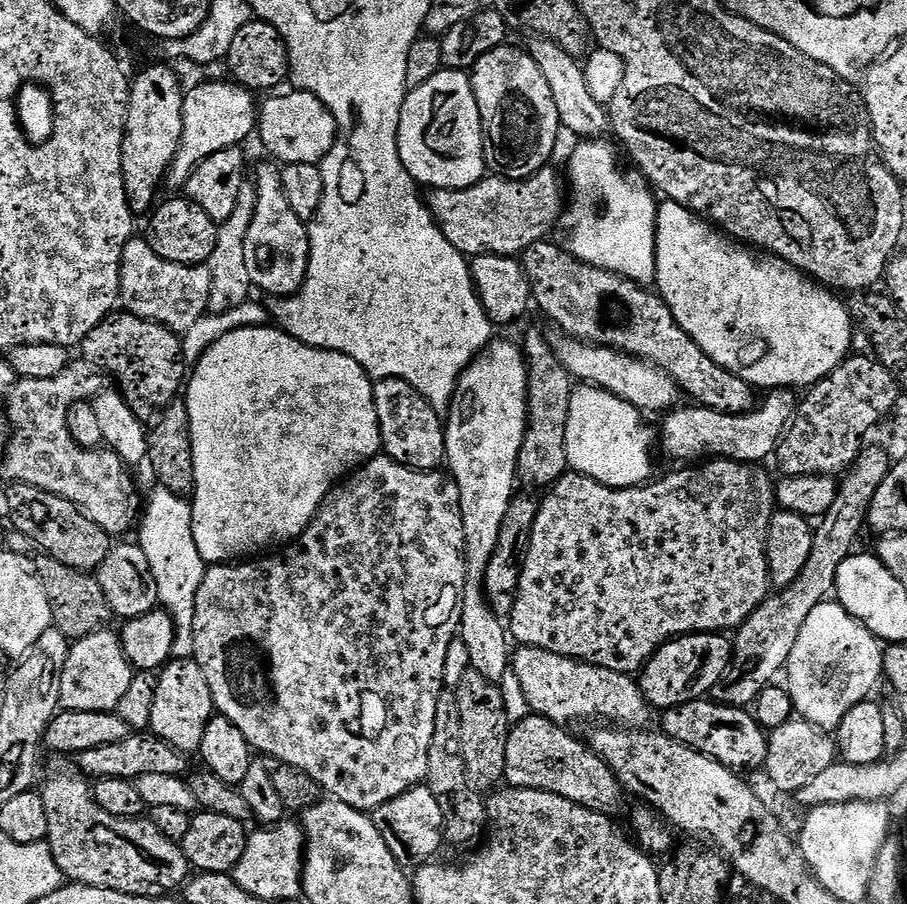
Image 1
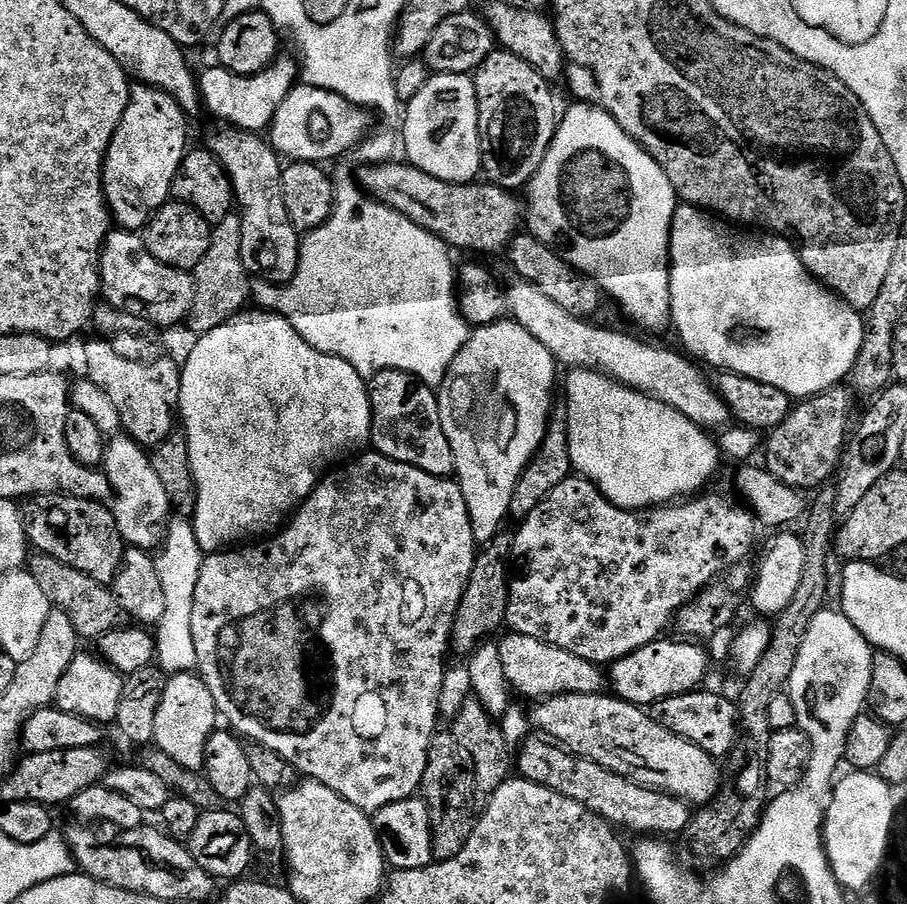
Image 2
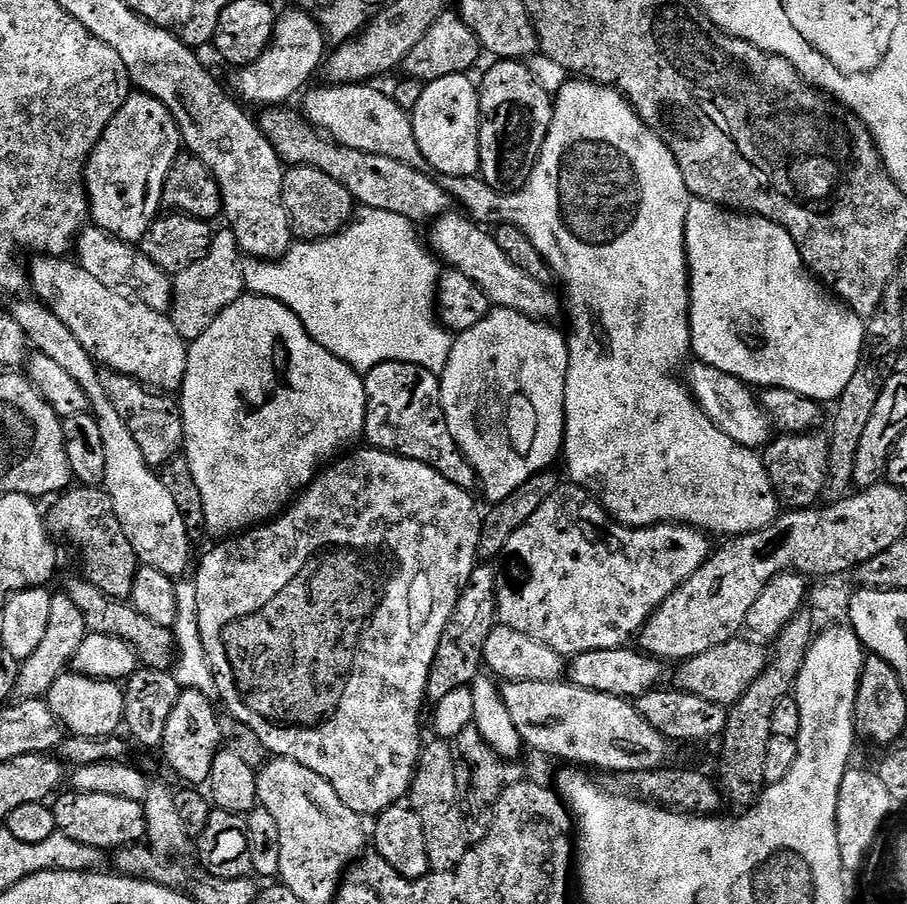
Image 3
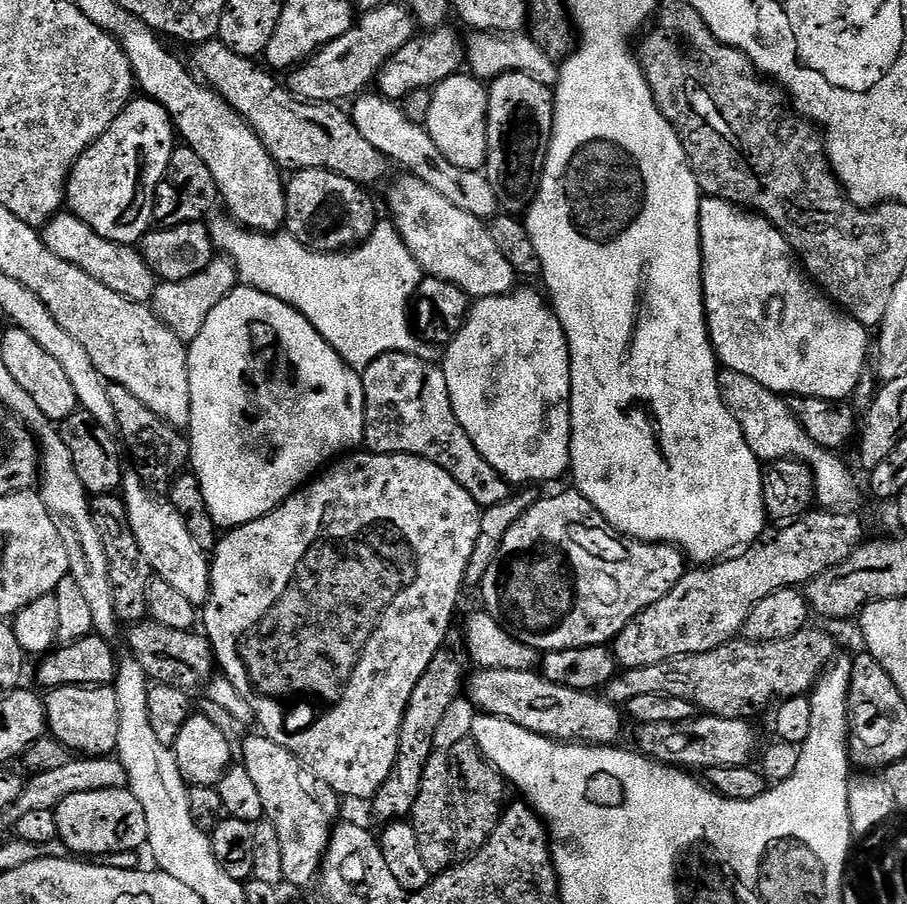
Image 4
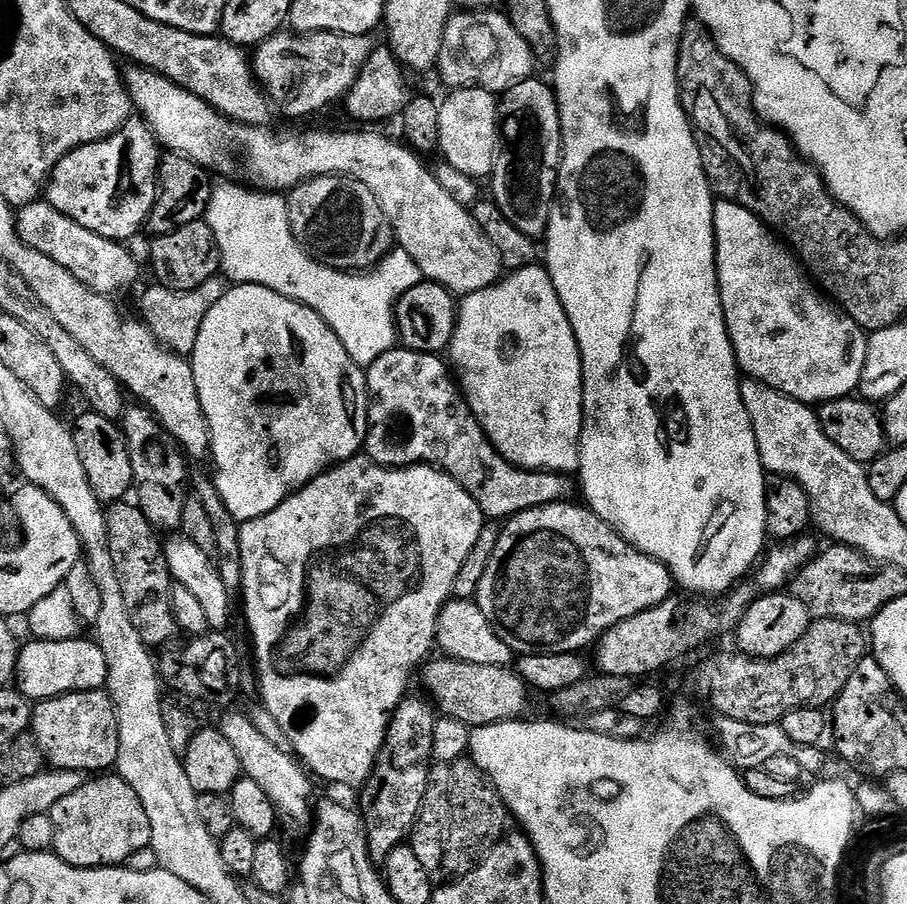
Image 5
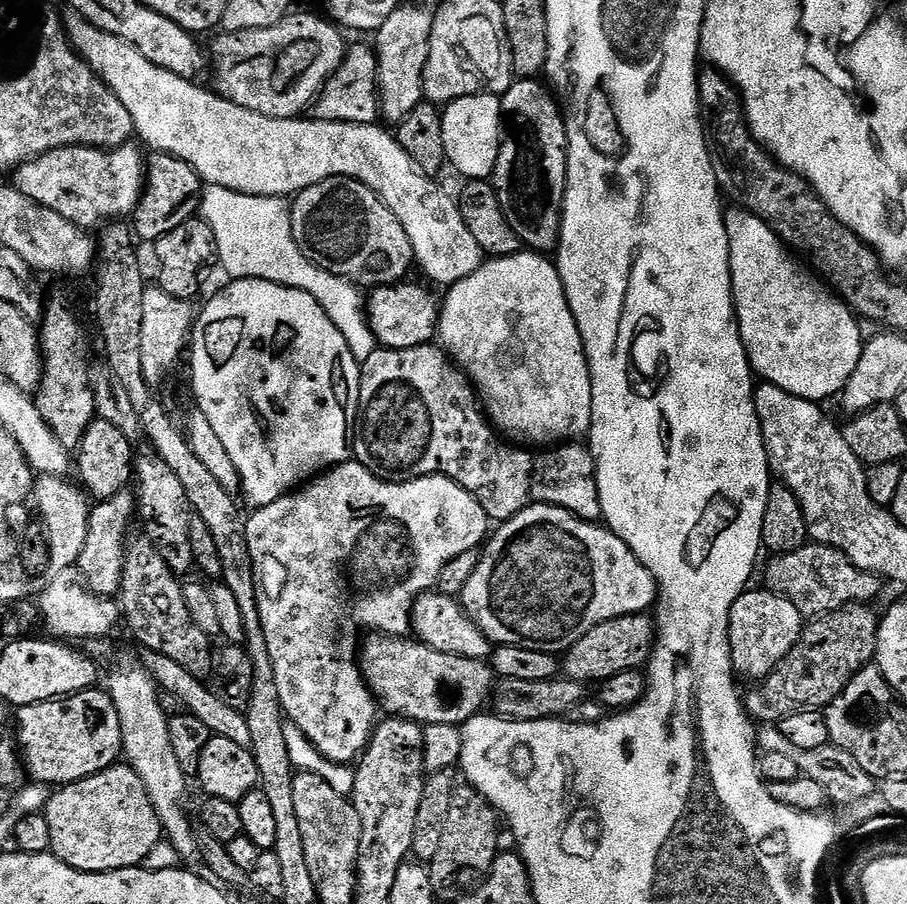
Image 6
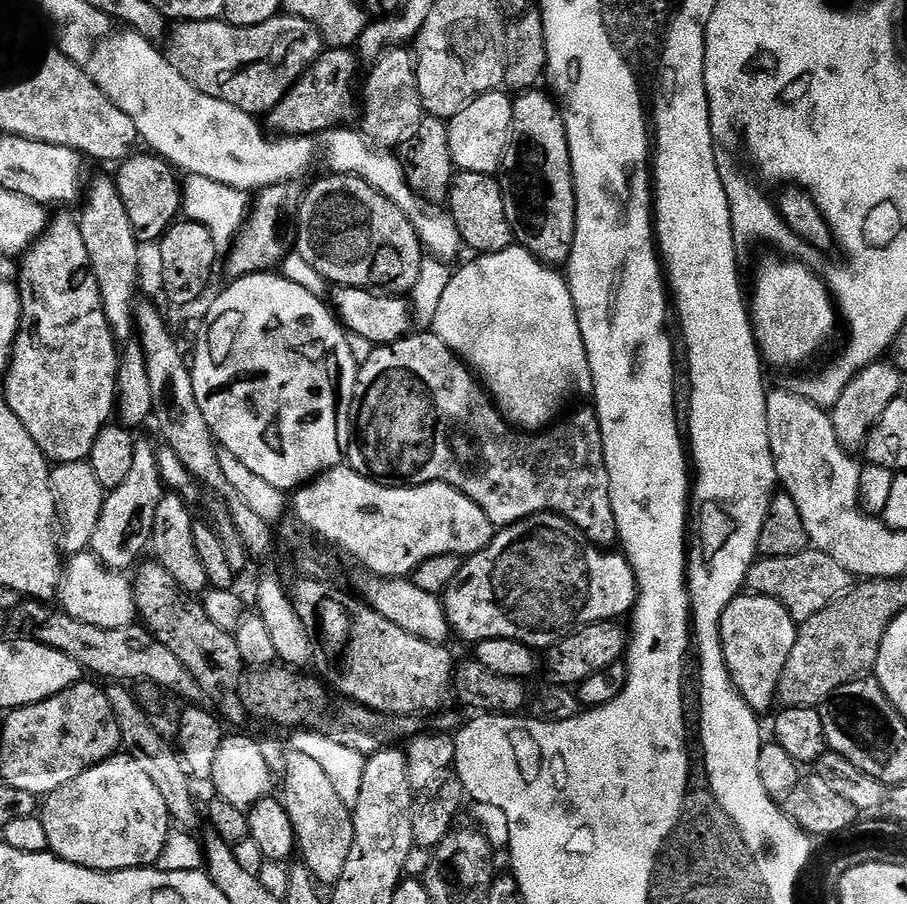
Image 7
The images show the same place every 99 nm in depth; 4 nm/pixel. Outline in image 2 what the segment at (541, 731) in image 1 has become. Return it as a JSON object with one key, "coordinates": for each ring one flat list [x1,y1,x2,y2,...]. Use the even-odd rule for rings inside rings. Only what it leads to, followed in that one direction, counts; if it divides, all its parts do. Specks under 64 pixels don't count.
{"coordinates":[[540,734,529,735,520,745,514,760,514,768,523,779,546,786,566,798,574,798,586,810,607,820,617,830,625,828,628,832,637,832,640,838,679,837,693,818,694,812,685,800,679,800,665,792,655,792,628,780,625,776,614,774,598,762,590,762,581,756,575,756,567,748,545,738]]}

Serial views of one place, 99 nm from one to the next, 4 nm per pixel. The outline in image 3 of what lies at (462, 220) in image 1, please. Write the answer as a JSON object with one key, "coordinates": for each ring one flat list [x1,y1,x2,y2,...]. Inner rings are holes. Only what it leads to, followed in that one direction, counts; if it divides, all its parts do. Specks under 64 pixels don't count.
{"coordinates":[[268,106,261,112,264,113,258,116,260,130,285,165,320,168,322,174,346,186,357,205,379,212,402,214,417,226,436,221,451,209,448,207,453,207,454,201,443,183,435,175,427,176,424,168,415,168,394,158,382,158,378,154,366,154,362,150,337,144,315,128,297,109,296,113,292,106]]}

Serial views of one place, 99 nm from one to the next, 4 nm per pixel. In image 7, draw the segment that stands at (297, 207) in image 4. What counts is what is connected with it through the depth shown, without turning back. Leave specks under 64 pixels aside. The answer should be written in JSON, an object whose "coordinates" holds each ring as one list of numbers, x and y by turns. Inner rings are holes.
{"coordinates":[[328,174,325,180,317,182,313,188,309,187,304,193,304,201,300,203,300,210,298,213,298,221,300,225,295,225,294,228,294,252,295,255,306,258,306,262,310,262,310,266,314,266,314,270,319,276,324,277,325,281,332,286,347,286,349,288,366,288,369,290,379,289,380,284,392,284,391,291,396,294,411,293,414,282,418,282,418,274,422,262,426,258,426,253,421,245,416,231,406,214,402,214,402,210,398,210,398,206,394,206,394,202,390,202,390,198,386,198,378,190,374,190,374,186,370,186,362,178,357,176,350,176,347,174]]}

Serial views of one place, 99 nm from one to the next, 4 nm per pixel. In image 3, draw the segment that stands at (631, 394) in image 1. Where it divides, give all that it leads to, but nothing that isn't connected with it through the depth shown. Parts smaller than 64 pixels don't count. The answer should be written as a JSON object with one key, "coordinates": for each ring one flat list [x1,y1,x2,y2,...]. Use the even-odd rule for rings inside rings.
{"coordinates":[[452,215,439,216,431,225,431,251,438,254,439,259,447,267,462,270,462,274,466,274,487,294,489,301,495,307,509,308,518,314,526,314,531,320,545,322,555,321,554,318,559,312,561,315,561,297,559,295,556,297,549,285,538,282,538,278,530,278,526,270,514,266,514,262,510,262,510,258,502,254,502,249,498,247,495,235,491,231,485,230,467,215],[692,362,687,365,688,380,686,387,698,402,700,409,734,442,753,450,760,450,773,439,774,425,768,417,768,411,760,403,757,393,744,381,718,370,703,362]]}

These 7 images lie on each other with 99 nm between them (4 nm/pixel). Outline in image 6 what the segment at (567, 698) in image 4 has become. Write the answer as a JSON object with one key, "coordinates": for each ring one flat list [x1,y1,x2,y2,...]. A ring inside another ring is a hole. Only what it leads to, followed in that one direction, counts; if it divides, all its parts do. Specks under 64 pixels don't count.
{"coordinates":[[372,634,367,638,368,645,365,646,364,653,358,656,358,663,365,684,376,697,377,705,383,711,385,708,389,717,401,716,402,719,412,720,421,726,438,722,462,726,471,716,481,715,485,711,494,687,494,673,485,661,442,654,415,638,383,634]]}

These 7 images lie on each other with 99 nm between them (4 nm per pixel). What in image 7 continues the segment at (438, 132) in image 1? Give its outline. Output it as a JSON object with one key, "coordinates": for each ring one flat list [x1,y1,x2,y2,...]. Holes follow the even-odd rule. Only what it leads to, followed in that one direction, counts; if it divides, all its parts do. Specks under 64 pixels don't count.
{"coordinates":[[507,91,487,92,477,96,457,116,447,121,452,162,460,172,473,172,487,176,499,173,500,165,504,162,504,151,508,149,508,135,512,132,512,101,513,97]]}

